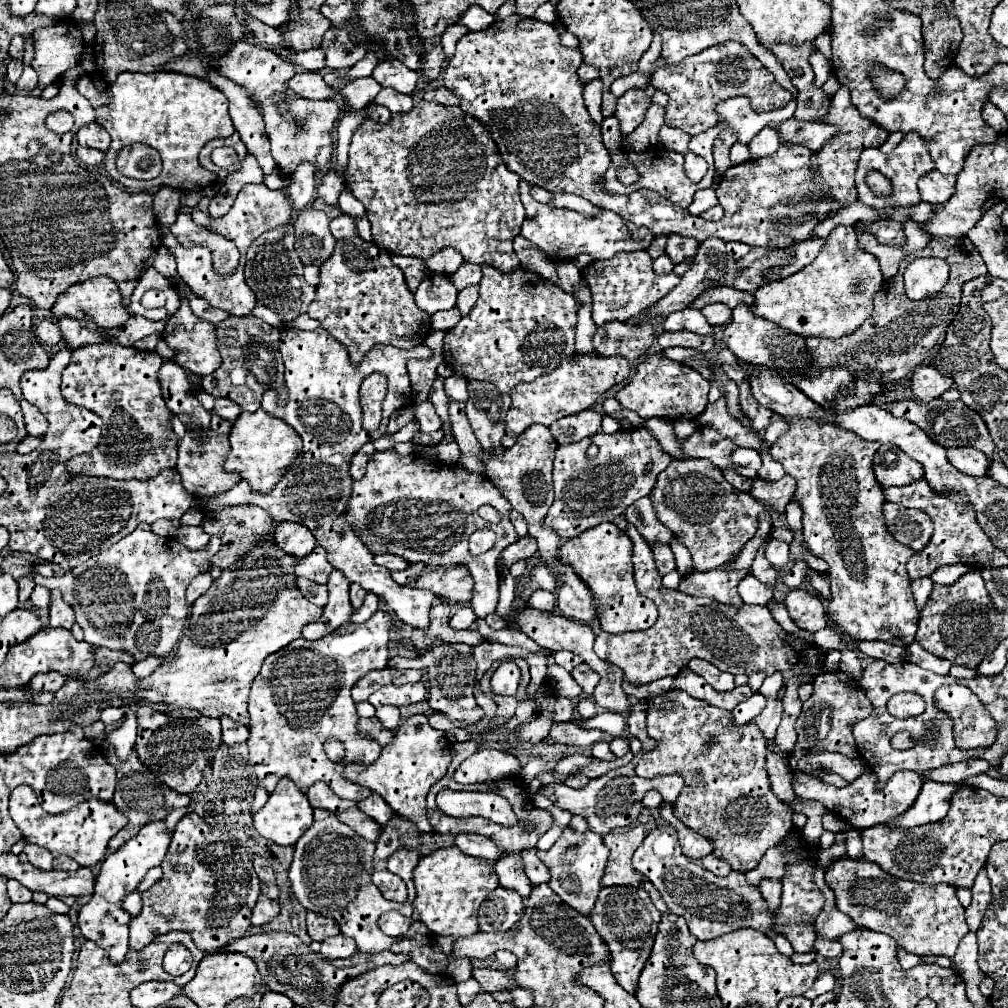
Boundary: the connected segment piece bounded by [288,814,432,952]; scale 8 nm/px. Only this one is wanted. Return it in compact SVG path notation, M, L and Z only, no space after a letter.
M330 814L322 822L314 822L304 832L304 836L298 840L298 844L294 846L294 858L292 858L292 864L288 870L288 878L290 878L296 900L306 910L336 920L340 926L340 932L344 936L350 936L356 942L358 952L390 950L390 946L396 944L398 940L416 940L422 944L430 942L432 936L430 936L426 924L422 924L422 922L412 922L408 934L402 938L386 936L378 928L378 918L388 910L398 910L400 914L404 914L408 918L412 916L412 902L416 898L412 870L418 864L416 852L402 848L402 850L394 852L386 862L386 868L390 872L396 872L408 886L406 904L388 902L380 894L380 890L372 884L372 854L374 854L374 844L362 840L350 826L342 824L334 814Z

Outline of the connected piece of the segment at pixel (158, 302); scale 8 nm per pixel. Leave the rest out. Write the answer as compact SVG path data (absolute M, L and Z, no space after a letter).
M148 290L144 296L142 296L142 304L144 308L158 308L158 306L164 306L166 302L166 296L158 290Z

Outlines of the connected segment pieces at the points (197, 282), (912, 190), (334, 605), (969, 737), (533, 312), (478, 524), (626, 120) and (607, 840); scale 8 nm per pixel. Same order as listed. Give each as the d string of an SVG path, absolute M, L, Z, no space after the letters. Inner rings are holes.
M162 227L161 232L161 244L170 248L170 251L176 256L176 262L178 262L178 276L190 286L190 290L196 294L196 296L202 296L204 300L208 300L210 304L214 304L216 308L222 308L222 310L228 310L230 314L234 316L248 316L250 310L256 306L256 296L252 296L252 290L248 288L248 284L244 282L244 264L242 264L242 258L240 258L240 266L236 268L234 274L226 274L226 276L220 276L214 266L212 266L212 256L210 256L210 250L208 248L189 248L186 249L178 243L176 238L172 235L168 227Z
M910 132L904 136L904 140L890 152L890 154L882 154L878 148L866 148L858 160L858 168L856 168L856 190L858 190L858 200L862 204L868 204L870 208L874 208L878 214L888 214L890 210L896 210L896 208L912 208L916 204L920 204L920 192L918 192L918 180L922 176L926 176L928 172L934 170L934 160L930 158L928 154L928 148L926 148L926 142L916 134L916 132ZM872 168L878 168L882 170L882 174L886 178L892 180L894 184L894 194L890 198L876 198L870 188L866 186L864 178L866 178L866 172L872 170Z
M334 570L328 580L328 590L330 590L330 600L324 606L324 614L318 622L306 624L302 630L302 638L306 640L320 640L322 636L334 632L338 626L350 622L350 616L354 614L354 608L348 598L348 586L350 582L344 578L342 572Z
M941 686L934 694L934 703L952 716L958 748L980 748L994 742L996 724L990 720L982 702L966 686Z
M482 264L482 282L478 302L470 314L464 316L444 336L444 364L454 374L466 380L488 380L498 390L510 392L518 382L530 382L542 374L552 372L564 358L574 354L574 330L576 330L576 300L568 292L562 292L552 280L536 276L526 266L518 266L518 272L498 272L490 264Z
M386 450L374 452L366 474L352 482L352 496L344 518L372 554L396 554L412 564L424 562L442 568L466 564L474 578L470 606L478 618L486 618L496 610L498 602L496 558L508 544L520 539L508 518L511 510L510 502L494 488L494 484L490 484L490 480L486 480L486 476L472 474L458 464L430 464L416 454L400 458L394 450ZM483 504L494 506L501 513L500 524L488 524L478 516L478 508ZM478 528L492 528L496 532L496 544L488 552L470 558L468 536Z
M628 90L628 92L624 92L624 96L618 98L614 116L620 122L622 136L632 134L636 130L636 126L644 120L648 102L650 102L650 98L646 96L644 90Z
M632 826L626 832L610 832L604 836L604 844L610 848L610 858L606 864L606 872L602 876L602 886L632 886L644 888L649 892L651 900L660 912L668 912L664 900L655 887L634 870L632 866L632 854L644 840L646 832L642 826Z

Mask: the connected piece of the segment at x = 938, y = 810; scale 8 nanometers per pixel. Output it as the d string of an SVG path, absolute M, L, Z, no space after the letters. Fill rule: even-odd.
M926 780L926 782L922 784L920 796L918 796L918 800L914 802L914 806L910 808L910 812L902 814L902 816L896 818L896 820L890 820L888 824L890 824L890 826L898 826L898 828L912 828L912 826L920 826L920 824L928 824L928 822L938 822L938 820L942 820L942 818L946 816L948 808L950 808L950 796L954 794L954 790L956 790L958 786L964 786L964 784L966 784L966 782L962 782L962 784L942 784L942 782Z

